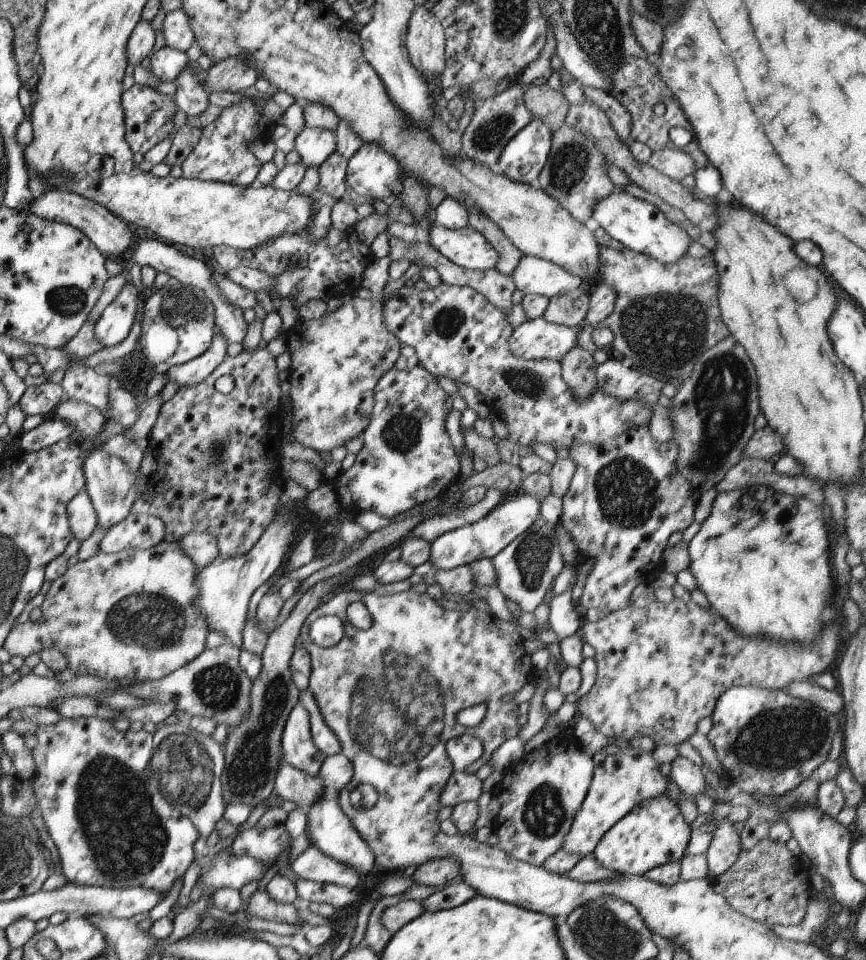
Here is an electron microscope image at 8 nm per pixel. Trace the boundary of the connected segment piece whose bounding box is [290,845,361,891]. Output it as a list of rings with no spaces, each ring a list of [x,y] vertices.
[[[309,845],[293,858],[290,868],[299,879],[319,884],[337,884],[349,890],[359,890],[361,876],[351,866],[335,862],[318,848]]]

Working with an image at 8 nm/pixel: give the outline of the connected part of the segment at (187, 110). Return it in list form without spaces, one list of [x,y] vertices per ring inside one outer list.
[[[183,68],[173,83],[174,103],[186,116],[199,116],[209,106],[208,94],[203,92],[202,83],[189,68]]]

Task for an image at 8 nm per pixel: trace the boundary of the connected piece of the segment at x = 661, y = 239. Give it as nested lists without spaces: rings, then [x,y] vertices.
[[[614,188],[609,196],[595,202],[591,218],[597,222],[598,228],[603,228],[624,248],[650,256],[661,264],[675,264],[687,252],[692,241],[680,225],[672,223],[655,206],[618,188]]]

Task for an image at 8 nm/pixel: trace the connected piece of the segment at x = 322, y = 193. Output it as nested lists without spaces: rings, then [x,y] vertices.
[[[333,152],[321,162],[317,168],[319,182],[316,185],[315,194],[321,199],[341,199],[346,187],[346,164],[338,152]]]

